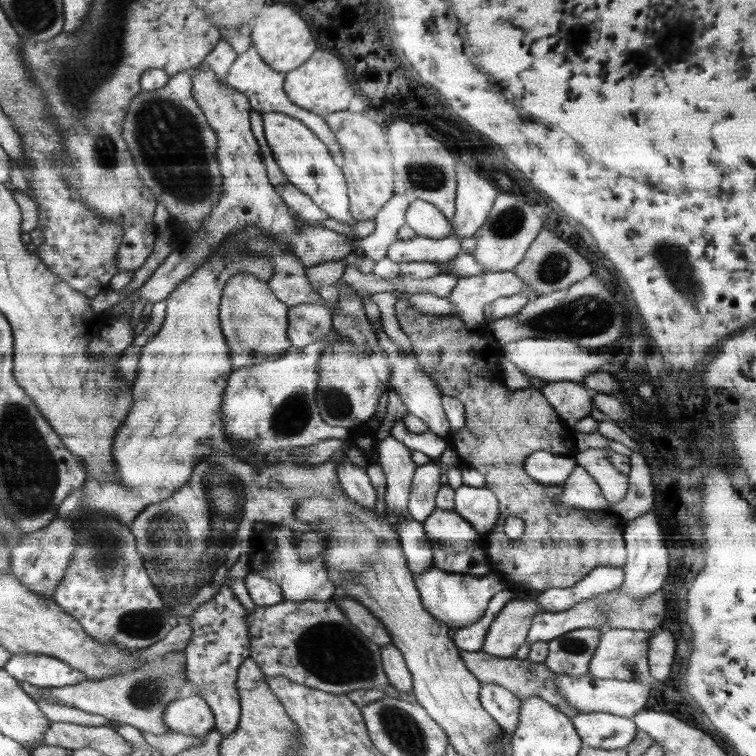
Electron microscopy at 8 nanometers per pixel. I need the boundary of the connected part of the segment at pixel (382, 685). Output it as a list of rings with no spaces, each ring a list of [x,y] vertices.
[[[333,598],[324,602],[286,600],[279,605],[257,606],[247,614],[245,620],[250,636],[249,658],[258,665],[266,677],[284,676],[294,683],[337,695],[346,695],[352,690],[378,688],[386,695],[416,703],[413,692],[398,692],[390,687],[387,676],[383,672],[380,647],[348,621]]]

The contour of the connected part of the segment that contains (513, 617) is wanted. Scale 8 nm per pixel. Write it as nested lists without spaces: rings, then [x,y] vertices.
[[[513,599],[511,602],[508,602],[504,609],[496,616],[494,622],[490,624],[486,640],[484,640],[484,646],[482,646],[481,650],[492,656],[514,657],[518,647],[525,643],[533,615],[538,612],[544,611],[538,607],[536,600],[521,601]]]

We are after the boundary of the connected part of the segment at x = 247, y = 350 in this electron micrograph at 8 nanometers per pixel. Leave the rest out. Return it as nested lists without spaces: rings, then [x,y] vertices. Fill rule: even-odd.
[[[238,271],[224,285],[219,307],[219,321],[233,368],[277,358],[291,346],[287,335],[289,306],[278,300],[268,281],[260,280],[246,271]]]

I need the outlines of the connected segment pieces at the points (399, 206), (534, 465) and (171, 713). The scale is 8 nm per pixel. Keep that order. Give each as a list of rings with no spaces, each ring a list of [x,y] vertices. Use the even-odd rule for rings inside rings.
[[[393,194],[374,218],[376,225],[374,232],[370,236],[356,239],[353,245],[356,248],[362,248],[365,256],[374,262],[386,257],[388,247],[392,246],[397,239],[398,229],[406,222],[405,213],[409,204],[404,196]]]
[[[537,450],[524,460],[524,471],[540,484],[559,486],[576,466],[573,456],[555,455]]]
[[[198,695],[172,699],[164,709],[162,720],[171,732],[182,732],[186,736],[207,735],[216,724],[210,706]]]

